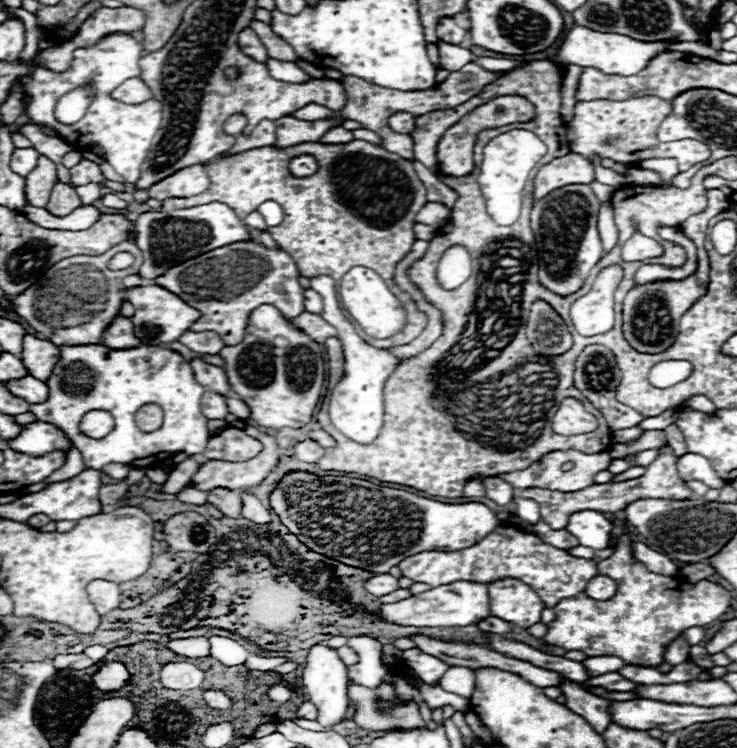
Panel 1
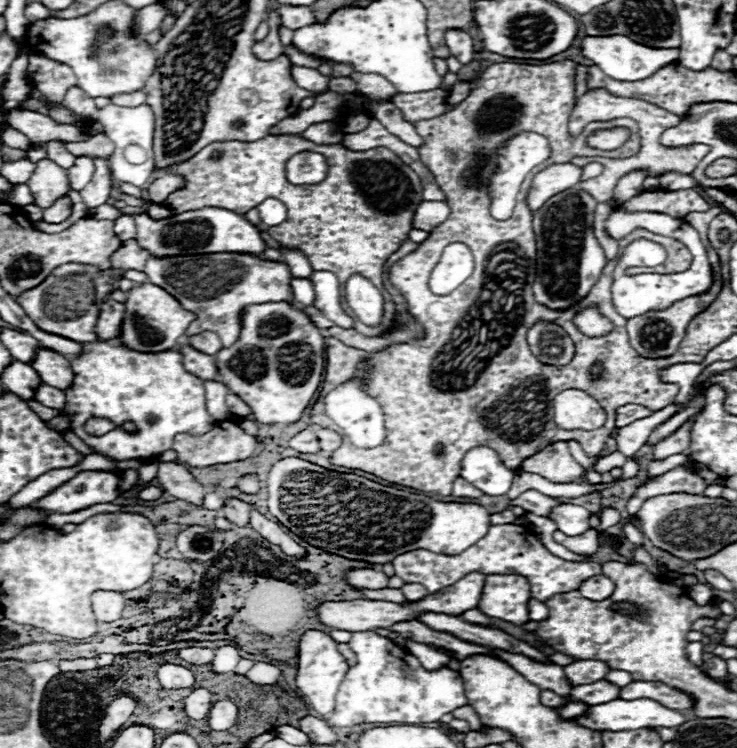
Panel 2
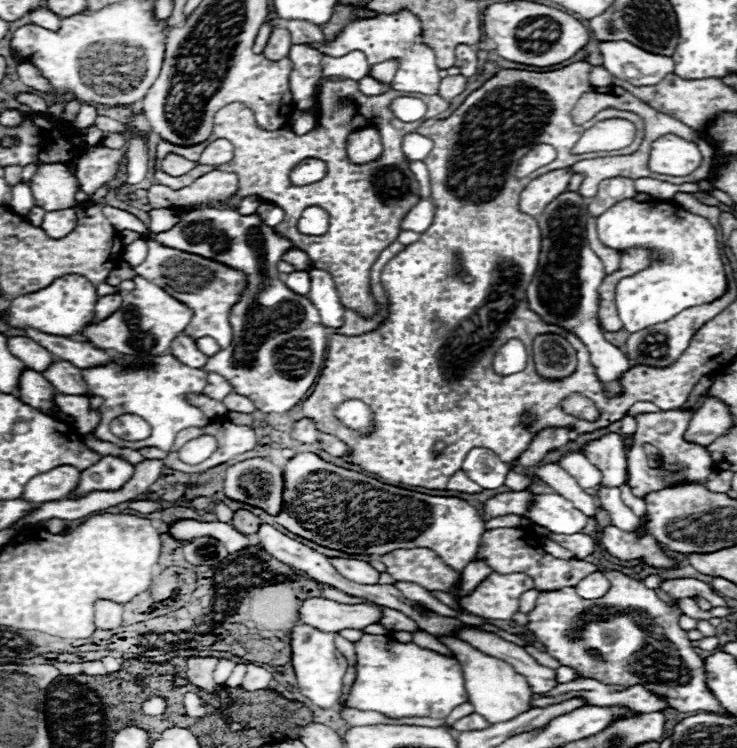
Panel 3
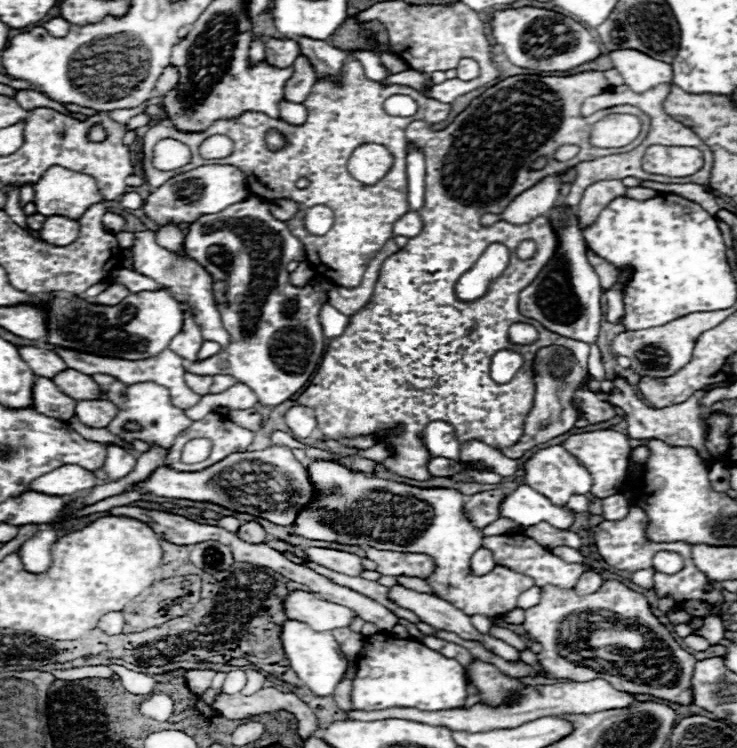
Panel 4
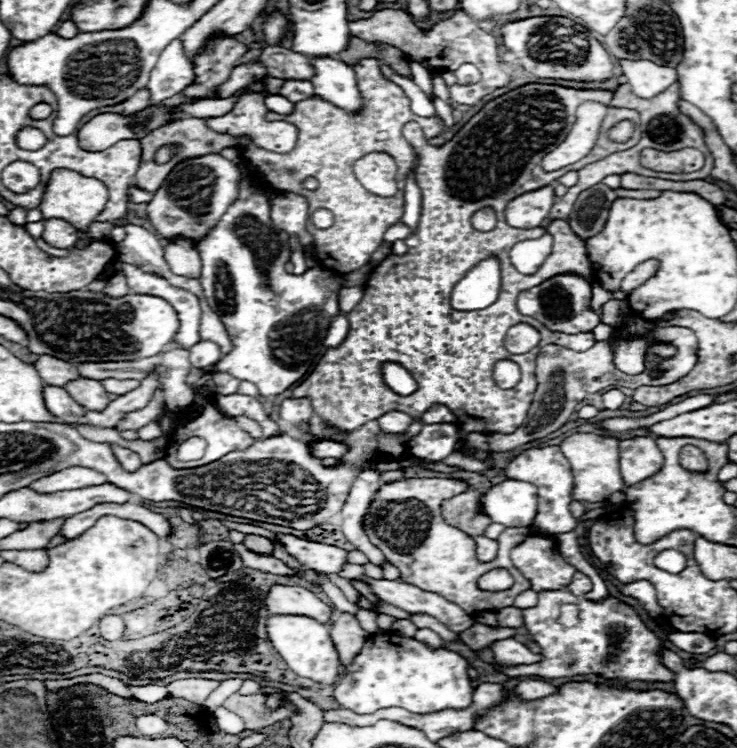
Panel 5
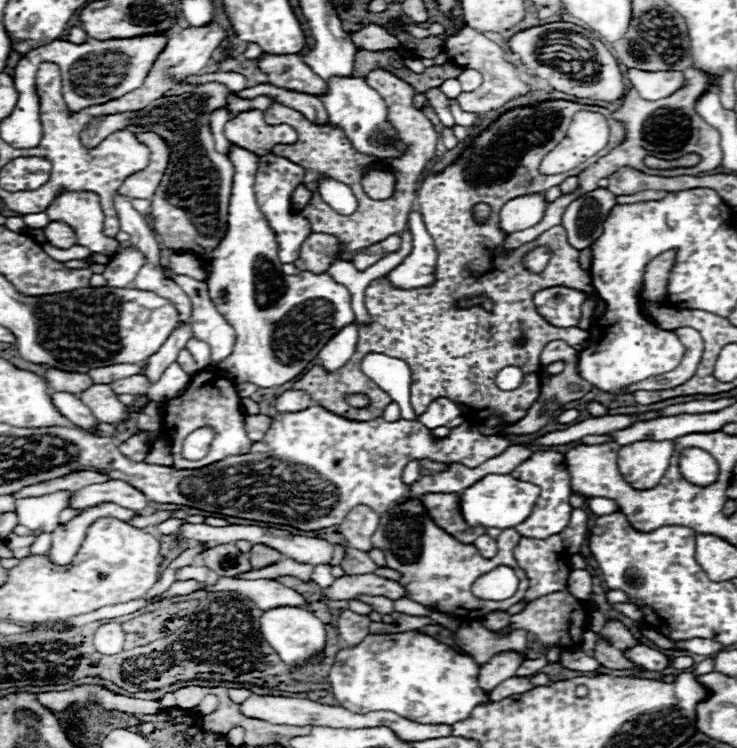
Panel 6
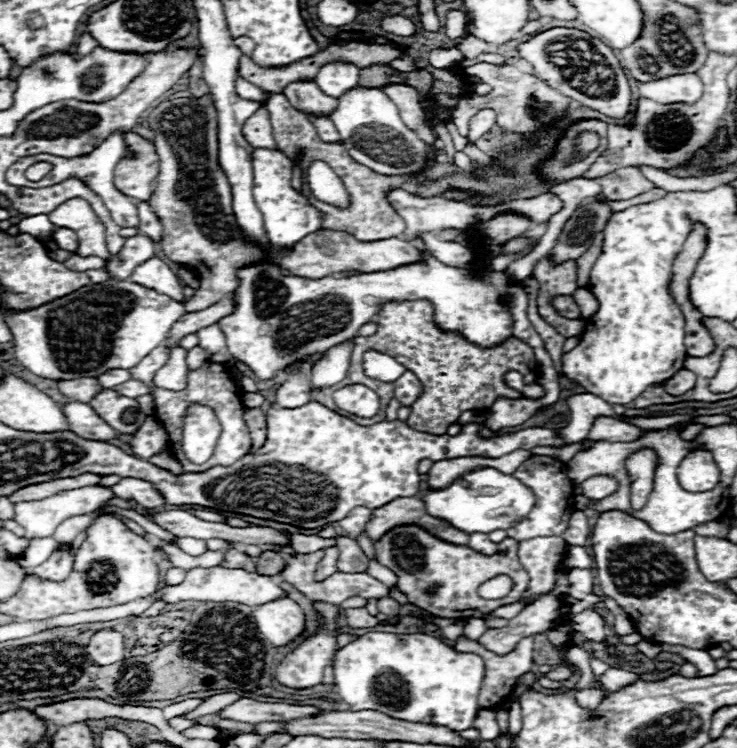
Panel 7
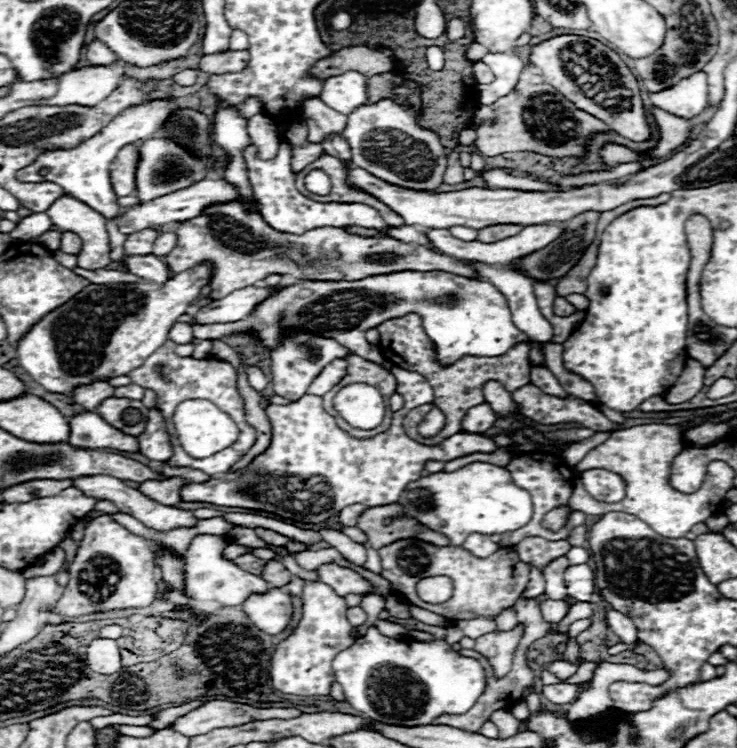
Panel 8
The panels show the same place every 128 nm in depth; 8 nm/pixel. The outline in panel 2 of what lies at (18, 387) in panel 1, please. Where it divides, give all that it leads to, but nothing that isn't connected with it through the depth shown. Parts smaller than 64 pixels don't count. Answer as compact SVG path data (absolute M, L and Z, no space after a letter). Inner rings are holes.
M40 384L36 388L36 402L40 402L42 406L48 408L64 408L64 392L56 390L56 388L48 388L48 384Z

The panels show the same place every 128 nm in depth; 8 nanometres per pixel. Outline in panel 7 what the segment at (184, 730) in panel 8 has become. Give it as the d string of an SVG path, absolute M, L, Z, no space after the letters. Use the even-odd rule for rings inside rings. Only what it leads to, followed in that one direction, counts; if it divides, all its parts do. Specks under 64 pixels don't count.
M240 698L238 702L220 710L224 718L238 720L238 722L290 722L298 718L310 718L320 714L322 710L316 706L296 706L296 704L282 704L282 702L258 702L252 698Z

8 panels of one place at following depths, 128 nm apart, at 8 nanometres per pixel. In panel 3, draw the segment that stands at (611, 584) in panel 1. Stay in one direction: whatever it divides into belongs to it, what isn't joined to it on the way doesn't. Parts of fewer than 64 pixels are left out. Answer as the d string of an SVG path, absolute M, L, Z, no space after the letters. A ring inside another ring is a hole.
M594 572L592 576L586 576L586 578L580 580L580 584L576 586L578 596L582 596L582 598L586 598L586 600L602 598L608 590L610 590L610 582L606 580L606 576L604 576L602 572Z

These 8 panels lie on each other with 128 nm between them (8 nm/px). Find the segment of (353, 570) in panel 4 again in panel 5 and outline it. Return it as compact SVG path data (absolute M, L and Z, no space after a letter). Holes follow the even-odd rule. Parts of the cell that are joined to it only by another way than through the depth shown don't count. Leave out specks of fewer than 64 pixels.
M278 534L278 538L284 542L286 550L298 558L302 564L306 564L312 570L318 572L340 572L344 564L348 564L348 552L330 544L310 542L296 536L284 536Z

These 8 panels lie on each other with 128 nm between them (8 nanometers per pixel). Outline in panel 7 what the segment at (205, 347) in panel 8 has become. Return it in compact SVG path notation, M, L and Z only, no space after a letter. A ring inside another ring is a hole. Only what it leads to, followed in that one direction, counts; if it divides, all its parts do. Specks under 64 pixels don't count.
M200 346L192 348L192 350L186 354L186 364L188 364L188 370L198 368L198 366L200 366L200 364L204 364L204 362L206 362L206 354L204 354L204 350L202 350Z

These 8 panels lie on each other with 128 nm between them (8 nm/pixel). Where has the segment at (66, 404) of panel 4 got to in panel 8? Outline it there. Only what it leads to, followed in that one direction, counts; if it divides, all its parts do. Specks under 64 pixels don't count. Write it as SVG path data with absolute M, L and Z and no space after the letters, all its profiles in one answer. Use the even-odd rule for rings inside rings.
M80 412L70 416L70 442L78 448L116 448L124 452L138 452L134 436L118 432L94 412Z

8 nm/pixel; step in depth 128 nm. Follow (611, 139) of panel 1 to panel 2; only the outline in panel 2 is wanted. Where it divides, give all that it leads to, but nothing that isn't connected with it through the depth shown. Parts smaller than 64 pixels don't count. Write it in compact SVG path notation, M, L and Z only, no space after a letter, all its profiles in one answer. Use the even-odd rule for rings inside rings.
M594 90L594 92L586 92L572 108L572 114L570 114L570 126L568 126L568 132L572 136L578 136L582 134L584 126L590 124L590 122L602 122L602 120L614 120L614 118L632 118L634 122L638 122L640 126L640 152L630 156L630 158L598 158L598 156L574 156L572 162L578 164L578 166L586 166L588 162L594 162L594 160L600 160L604 164L604 174L596 176L596 178L590 178L590 180L584 180L580 182L578 186L582 190L586 190L596 202L608 202L612 198L612 192L614 192L614 186L616 182L628 174L628 172L646 172L650 176L656 176L664 170L676 170L676 172L682 172L682 174L690 174L696 164L704 158L704 156L678 156L680 150L678 148L664 148L660 144L660 134L664 128L670 128L670 126L676 126L680 122L678 116L674 116L672 112L660 108L660 106L654 106L650 102L644 102L644 100L638 100L638 98L616 98L612 94L608 94L606 90Z

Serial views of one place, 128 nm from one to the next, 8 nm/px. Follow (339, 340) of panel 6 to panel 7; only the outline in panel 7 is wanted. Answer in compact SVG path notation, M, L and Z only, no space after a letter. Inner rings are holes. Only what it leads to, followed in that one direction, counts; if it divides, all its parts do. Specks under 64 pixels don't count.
M348 340L344 344L336 344L330 350L326 350L324 356L316 360L312 366L312 376L310 376L312 386L326 388L344 380L348 364L350 364L352 348L354 348L354 340Z

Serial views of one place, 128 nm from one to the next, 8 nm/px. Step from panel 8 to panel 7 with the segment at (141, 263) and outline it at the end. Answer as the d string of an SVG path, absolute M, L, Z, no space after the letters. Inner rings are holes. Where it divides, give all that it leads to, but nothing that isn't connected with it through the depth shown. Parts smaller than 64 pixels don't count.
M150 258L144 264L140 264L130 276L130 280L140 282L144 288L152 288L160 294L166 294L166 296L172 296L174 300L184 302L184 288L178 276L160 258Z

